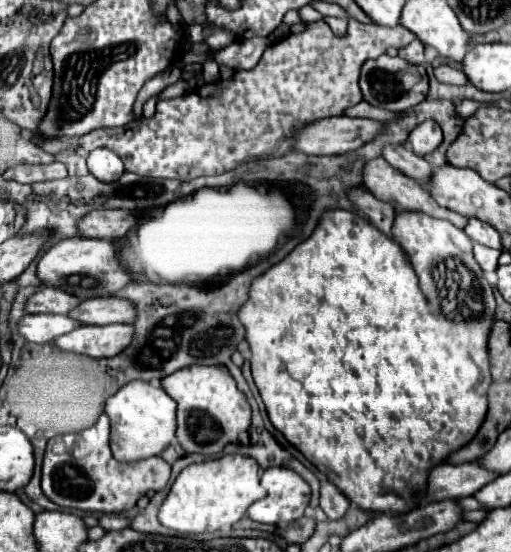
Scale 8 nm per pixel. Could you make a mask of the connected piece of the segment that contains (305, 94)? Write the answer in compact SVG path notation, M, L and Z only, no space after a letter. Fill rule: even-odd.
M356 19L348 21L348 33L344 37L336 37L326 21L308 23L304 31L290 33L288 37L278 39L270 45L260 63L248 71L236 71L232 81L218 81L214 85L200 87L200 93L188 93L176 99L158 101L156 115L152 119L134 119L126 127L118 129L96 129L78 139L80 147L92 151L96 147L108 147L120 155L126 171L156 177L156 179L178 179L190 181L202 175L218 175L234 169L240 163L248 163L252 159L270 159L280 157L290 151L290 135L296 127L310 123L314 119L342 115L346 107L352 107L362 101L362 93L358 87L360 67L368 59L378 59L388 47L404 47L414 39L404 27L378 27L374 23L360 23Z

